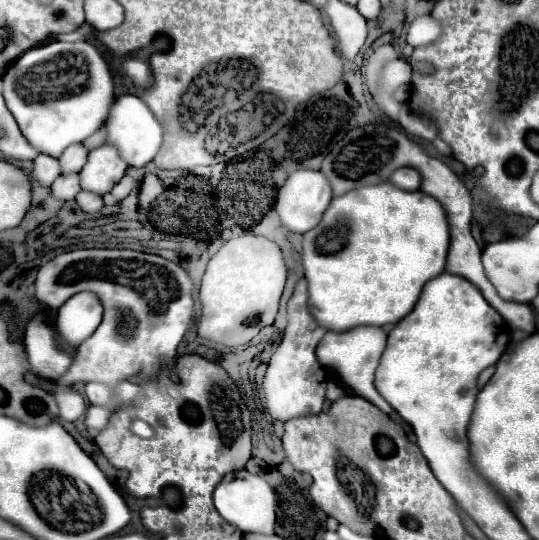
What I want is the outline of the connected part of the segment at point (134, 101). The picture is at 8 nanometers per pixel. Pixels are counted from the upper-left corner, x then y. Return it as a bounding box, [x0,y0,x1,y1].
[104,95,162,167]

